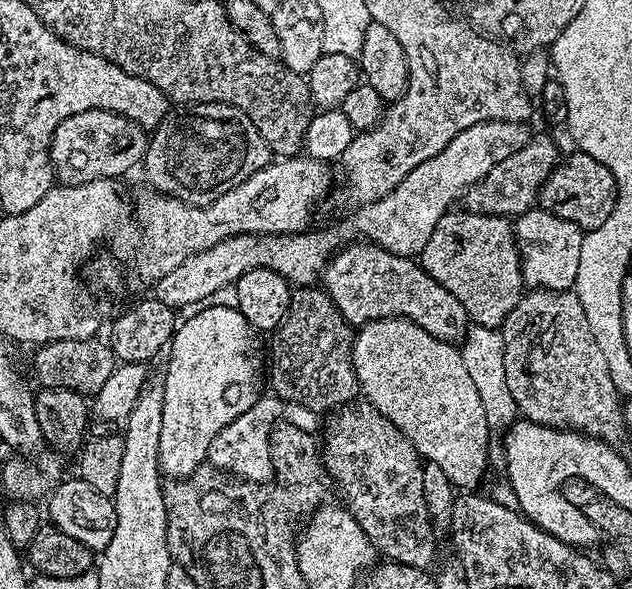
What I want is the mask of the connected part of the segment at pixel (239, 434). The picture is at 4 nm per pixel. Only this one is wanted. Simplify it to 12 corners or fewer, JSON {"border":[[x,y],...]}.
{"border":[[262,396],[211,440],[208,465],[247,482],[271,476],[274,418],[319,426],[318,411]]}

